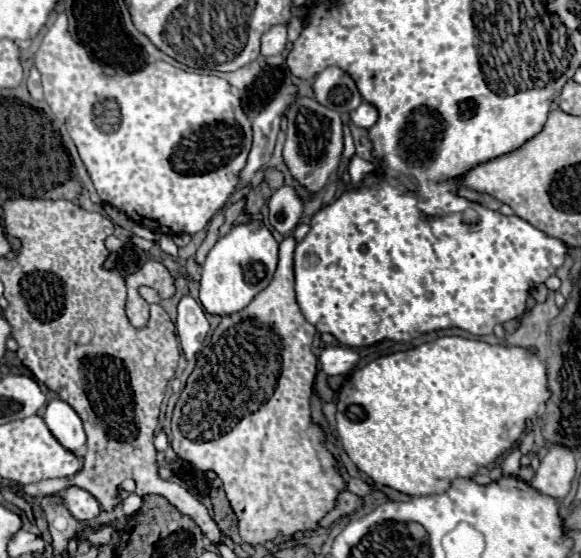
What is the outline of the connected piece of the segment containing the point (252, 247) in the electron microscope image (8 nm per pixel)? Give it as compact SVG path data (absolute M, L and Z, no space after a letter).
M248 220L246 224L236 224L232 226L232 230L224 236L218 238L218 242L214 244L214 248L208 252L204 264L202 264L202 278L200 278L200 302L204 306L206 312L210 314L234 314L244 310L252 298L264 290L264 286L268 286L268 282L272 280L272 274L276 270L276 262L278 262L278 242L274 240L272 232L264 226L262 220Z

